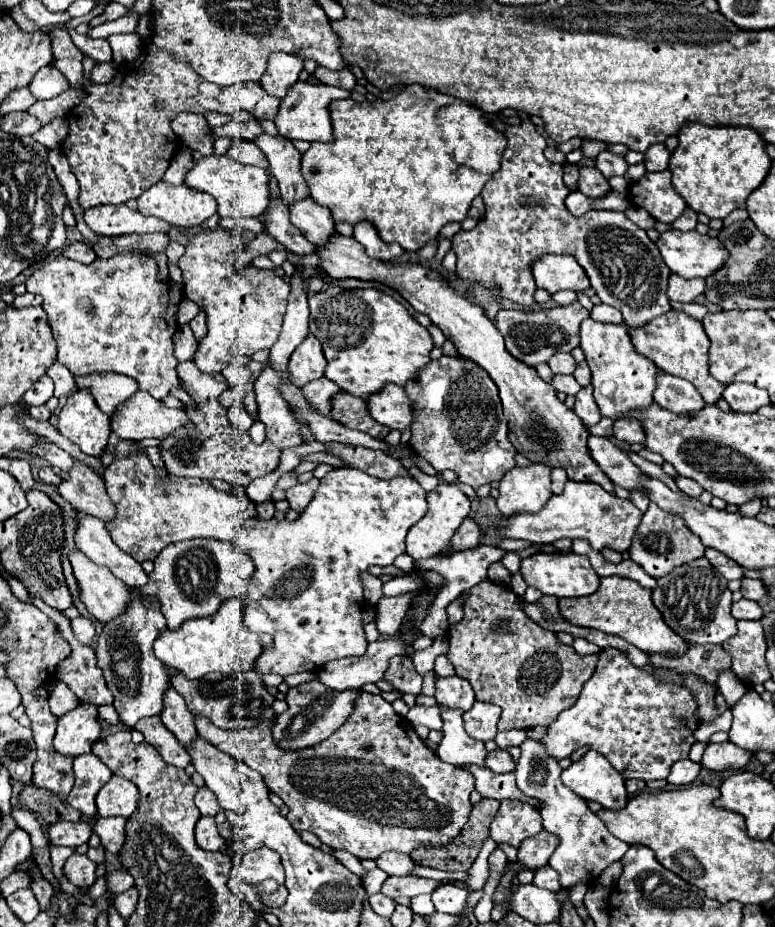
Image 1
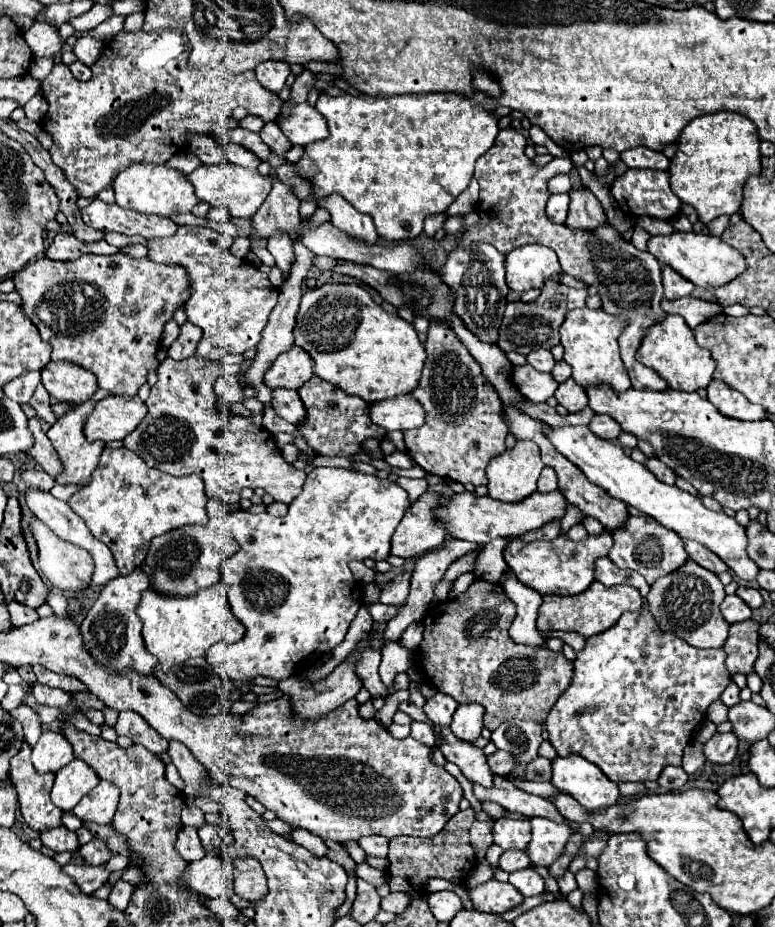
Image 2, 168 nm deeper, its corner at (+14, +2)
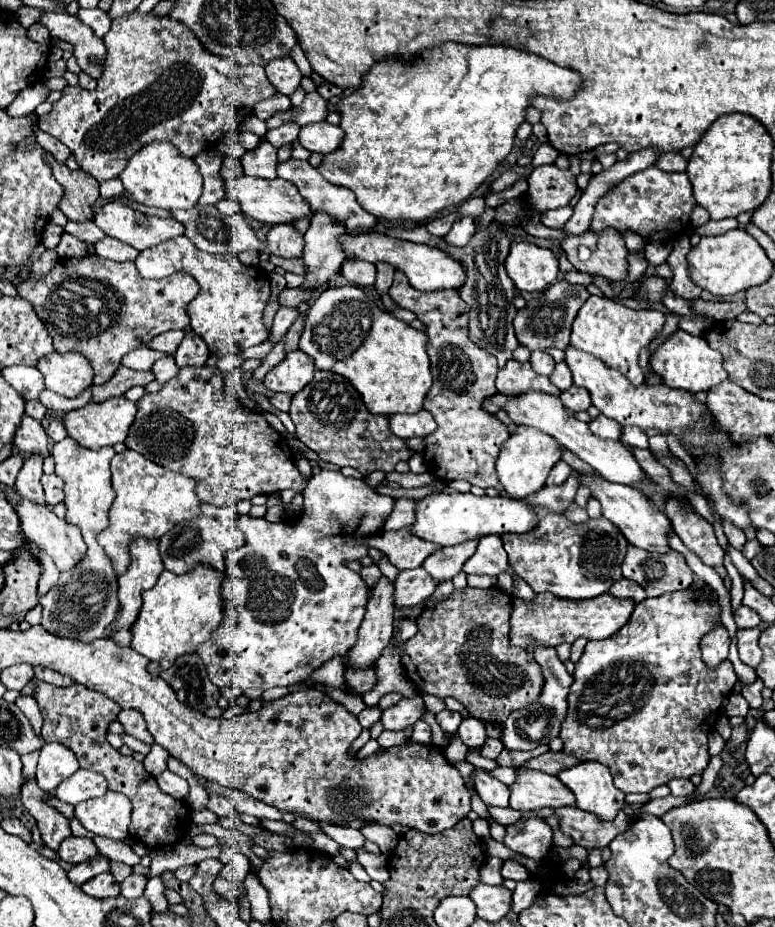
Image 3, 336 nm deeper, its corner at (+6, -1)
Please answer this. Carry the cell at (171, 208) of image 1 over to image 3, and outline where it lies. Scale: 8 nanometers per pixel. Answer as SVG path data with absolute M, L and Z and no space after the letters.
M153 141L143 145L143 149L139 149L137 155L129 159L119 179L123 181L125 191L131 193L133 201L161 209L191 209L199 201L203 187L197 163L181 155L169 141Z

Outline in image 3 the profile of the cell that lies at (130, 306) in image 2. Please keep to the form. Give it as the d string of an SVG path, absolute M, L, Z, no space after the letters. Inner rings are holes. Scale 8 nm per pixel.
M91 255L59 259L45 277L19 283L17 291L45 323L55 351L79 351L85 355L95 373L93 383L103 385L113 377L125 353L145 347L155 335L189 325L185 307L199 293L199 285L189 273L173 273L159 281L143 279L133 261L115 263ZM91 301L97 301L97 305L101 301L101 307L89 307Z

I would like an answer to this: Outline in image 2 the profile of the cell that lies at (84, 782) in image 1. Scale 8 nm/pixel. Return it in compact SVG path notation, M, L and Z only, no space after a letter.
M75 758L55 774L51 802L63 812L69 812L97 784L99 784L97 772L87 762L81 762L79 758Z

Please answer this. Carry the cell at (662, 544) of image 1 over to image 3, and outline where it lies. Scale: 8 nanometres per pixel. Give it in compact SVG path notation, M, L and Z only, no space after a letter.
M629 545L621 569L623 577L637 581L637 585L645 589L647 597L659 597L693 585L693 571L677 551L659 555Z

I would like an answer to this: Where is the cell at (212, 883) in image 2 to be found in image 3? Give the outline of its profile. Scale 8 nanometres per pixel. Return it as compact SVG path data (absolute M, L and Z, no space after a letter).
M233 855L233 859L227 865L223 865L219 877L229 879L231 883L243 881L247 877L249 869L251 869L251 863L249 863L249 859L245 855Z

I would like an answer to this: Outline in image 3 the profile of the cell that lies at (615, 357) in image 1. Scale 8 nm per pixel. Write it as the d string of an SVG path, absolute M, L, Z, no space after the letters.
M589 297L575 317L571 331L571 345L593 353L609 367L621 371L631 383L643 383L645 373L639 367L639 353L651 343L651 337L657 337L665 325L665 313L661 311L633 311L617 301L607 297Z

